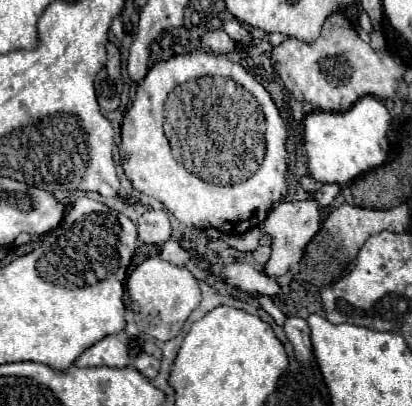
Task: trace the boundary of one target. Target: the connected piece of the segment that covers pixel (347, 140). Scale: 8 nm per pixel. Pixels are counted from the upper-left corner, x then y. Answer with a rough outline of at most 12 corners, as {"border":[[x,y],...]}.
{"border":[[375,96],[303,120],[307,172],[347,184],[389,154]]}

